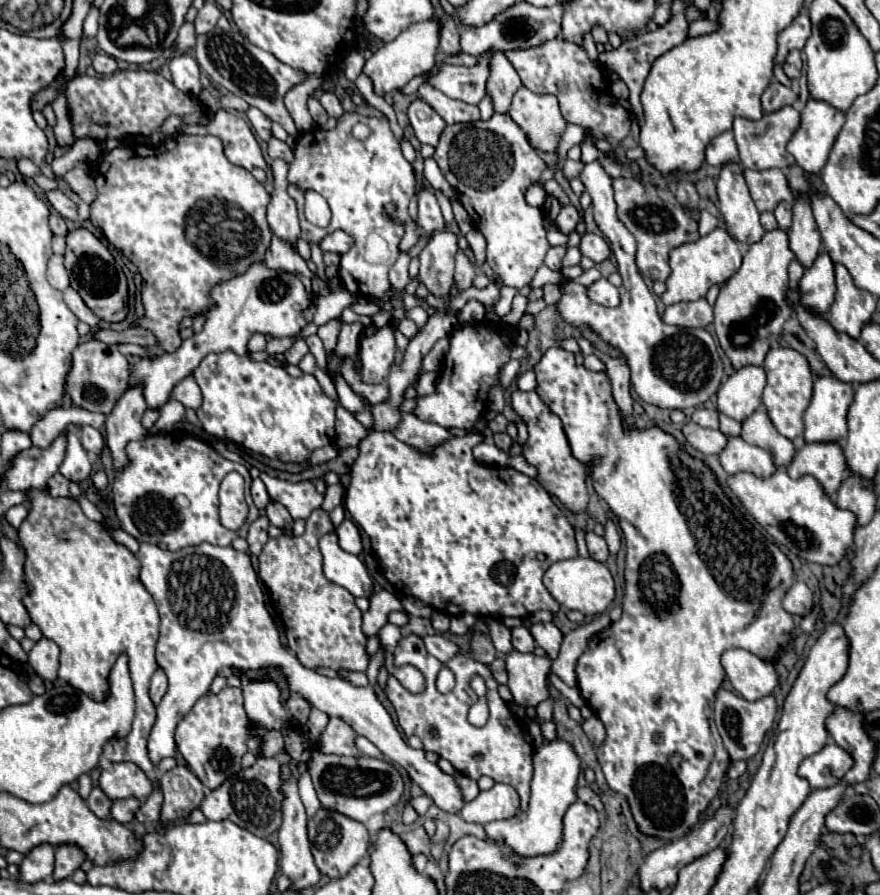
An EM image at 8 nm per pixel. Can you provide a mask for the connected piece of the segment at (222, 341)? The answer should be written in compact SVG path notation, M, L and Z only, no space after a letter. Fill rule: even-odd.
M255 263L243 275L237 275L231 281L213 287L211 297L215 299L215 307L205 313L207 323L201 333L185 339L175 353L157 353L153 357L143 357L131 367L127 389L141 385L147 409L163 407L169 401L173 387L181 379L185 379L199 365L199 361L205 359L205 355L223 353L227 349L245 355L247 341L253 333L263 333L271 337L293 337L307 323L313 321L315 313L315 303L305 293L303 283L295 279L295 275L273 271L265 267L265 263Z

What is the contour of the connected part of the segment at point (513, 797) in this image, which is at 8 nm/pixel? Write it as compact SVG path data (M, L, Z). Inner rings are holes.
M495 783L489 791L481 791L473 801L465 803L461 817L469 823L489 823L511 819L519 809L519 795L507 783Z

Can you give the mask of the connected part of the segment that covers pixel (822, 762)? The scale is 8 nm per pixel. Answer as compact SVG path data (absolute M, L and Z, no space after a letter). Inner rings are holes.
M829 737L819 753L807 757L801 763L799 777L807 779L811 789L825 789L837 785L851 767L853 767L851 755Z

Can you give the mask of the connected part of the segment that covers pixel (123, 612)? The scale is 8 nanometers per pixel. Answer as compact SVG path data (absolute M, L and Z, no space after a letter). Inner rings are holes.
M39 489L29 491L31 497L31 509L23 525L19 527L19 541L25 549L27 561L25 561L25 581L29 587L29 595L23 599L31 621L43 631L43 635L51 641L55 641L61 649L59 655L59 679L69 683L71 687L81 689L87 693L93 701L105 701L109 695L109 671L115 665L119 655L127 655L129 659L129 673L135 687L135 699L137 699L137 711L135 721L127 737L113 737L103 747L103 755L113 763L131 761L139 765L139 769L151 779L153 791L147 797L147 801L135 811L135 819L145 825L155 825L159 821L159 811L163 803L163 793L159 789L159 777L157 769L151 763L147 755L147 737L151 733L151 727L155 723L155 705L149 697L149 681L151 675L157 669L155 663L155 643L159 637L159 613L153 603L153 597L147 593L143 583L139 581L139 561L137 557L123 545L117 545L111 535L103 529L101 523L95 523L87 519L87 515L81 511L79 503L73 499L63 497L49 497Z

